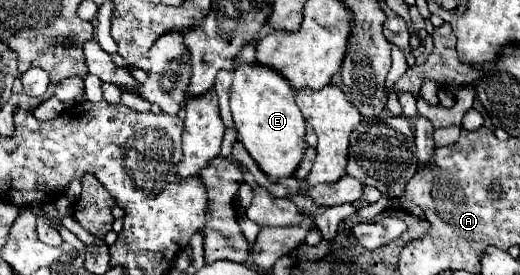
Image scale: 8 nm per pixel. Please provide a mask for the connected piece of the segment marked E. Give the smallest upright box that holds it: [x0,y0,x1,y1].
[230,65,306,181]

